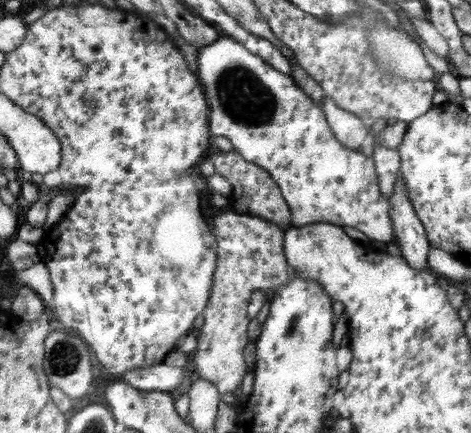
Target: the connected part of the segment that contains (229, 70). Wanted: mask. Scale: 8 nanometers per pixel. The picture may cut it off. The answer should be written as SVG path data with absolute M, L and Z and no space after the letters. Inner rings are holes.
M221 34L211 44L197 48L190 56L210 108L208 116L210 133L225 136L235 152L269 172L286 200L293 227L325 222L339 227L357 228L371 242L377 240L388 244L395 239L390 215L392 204L389 196L384 195L378 185L372 157L342 145L328 125L322 107L315 104L314 100L297 86L291 76L275 70L270 64L225 34Z

